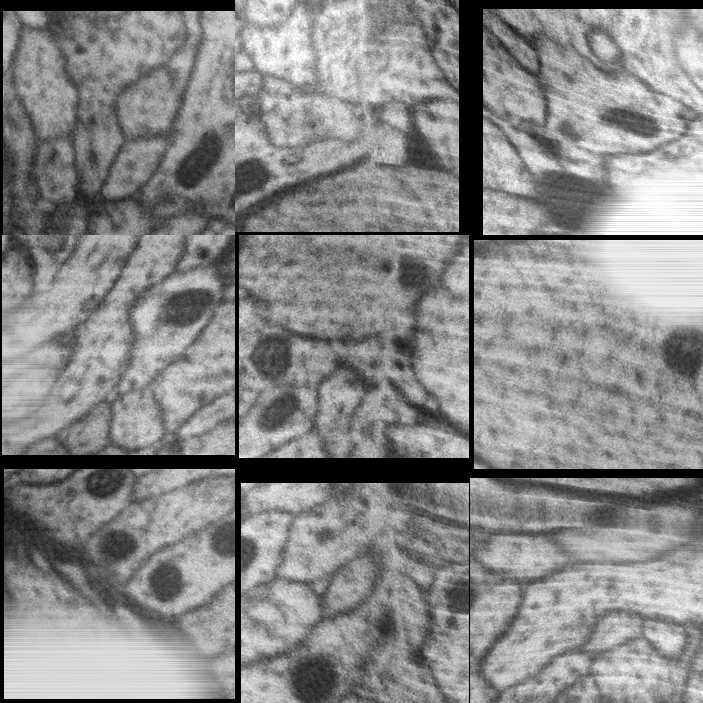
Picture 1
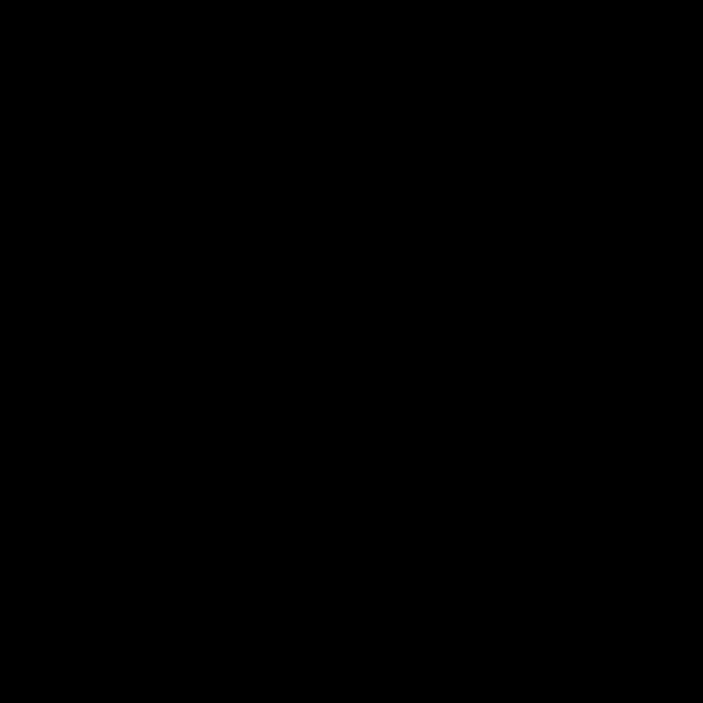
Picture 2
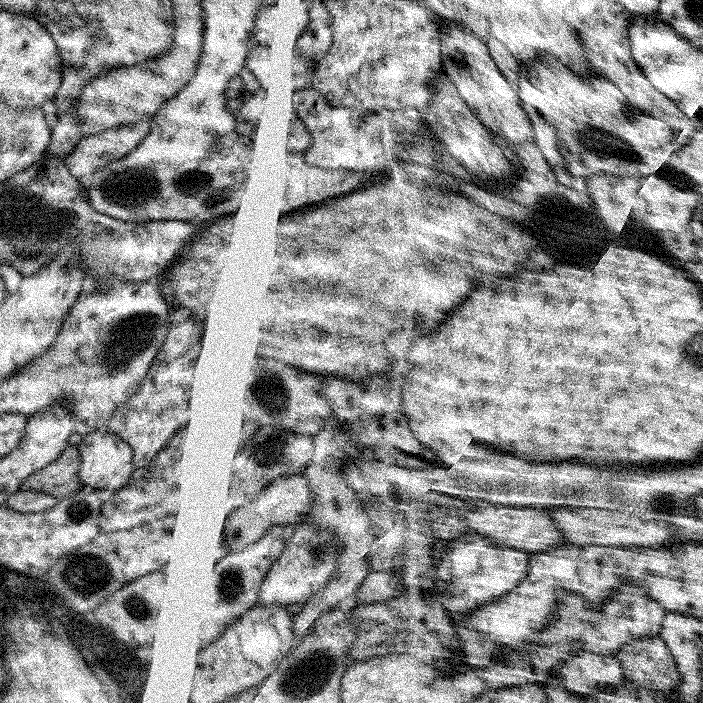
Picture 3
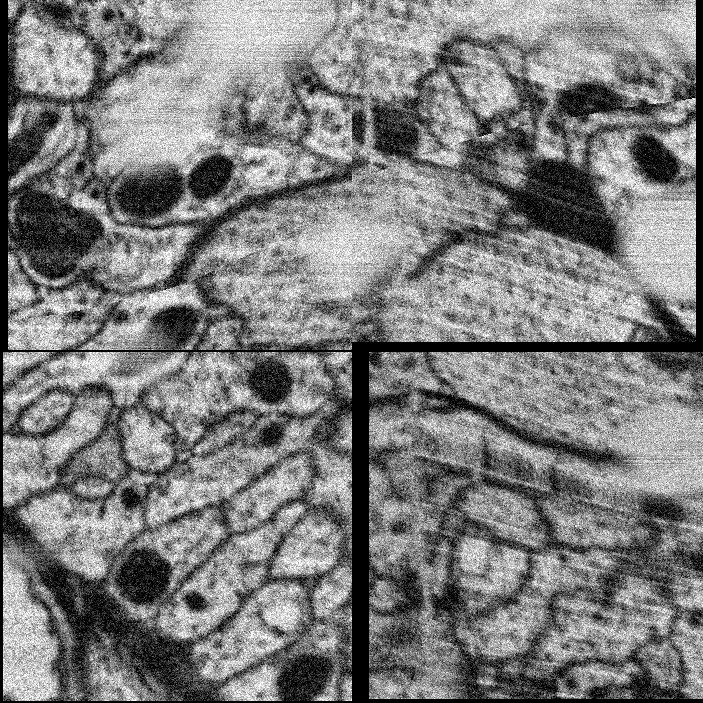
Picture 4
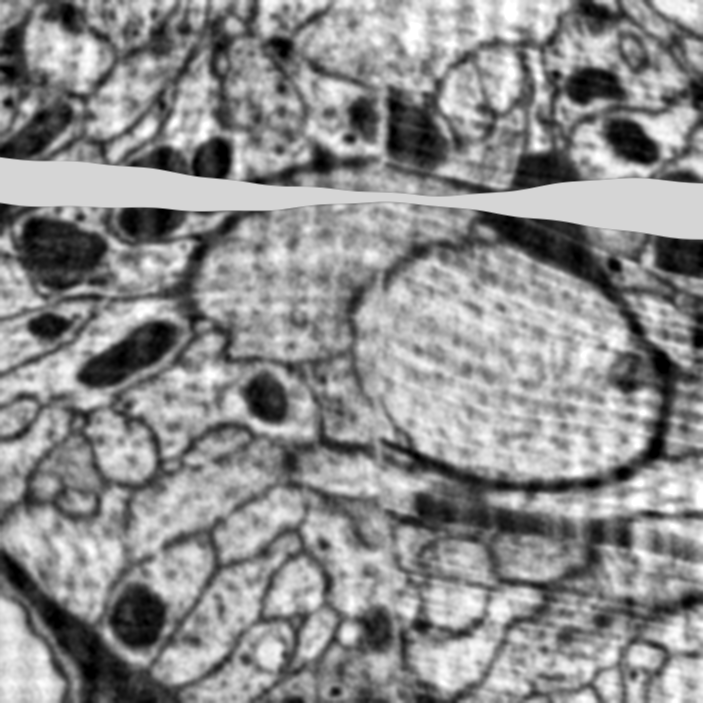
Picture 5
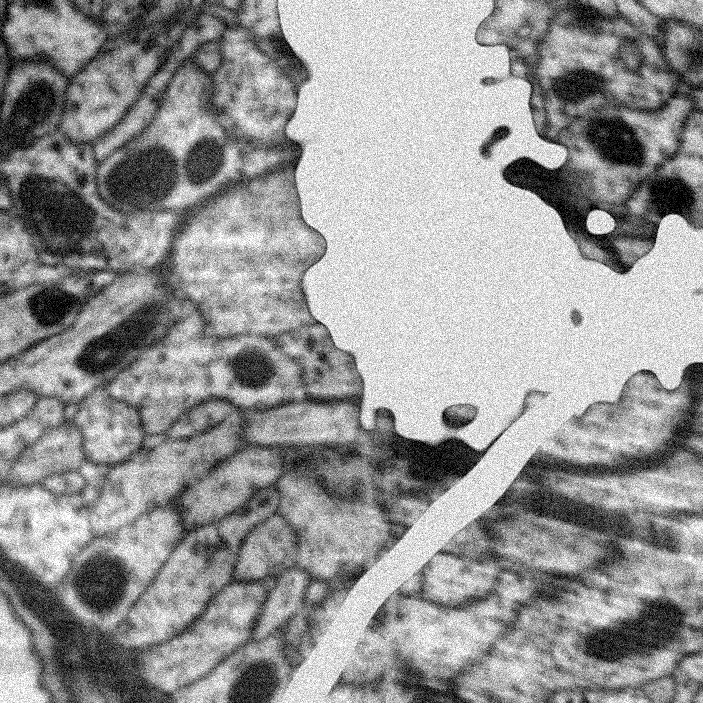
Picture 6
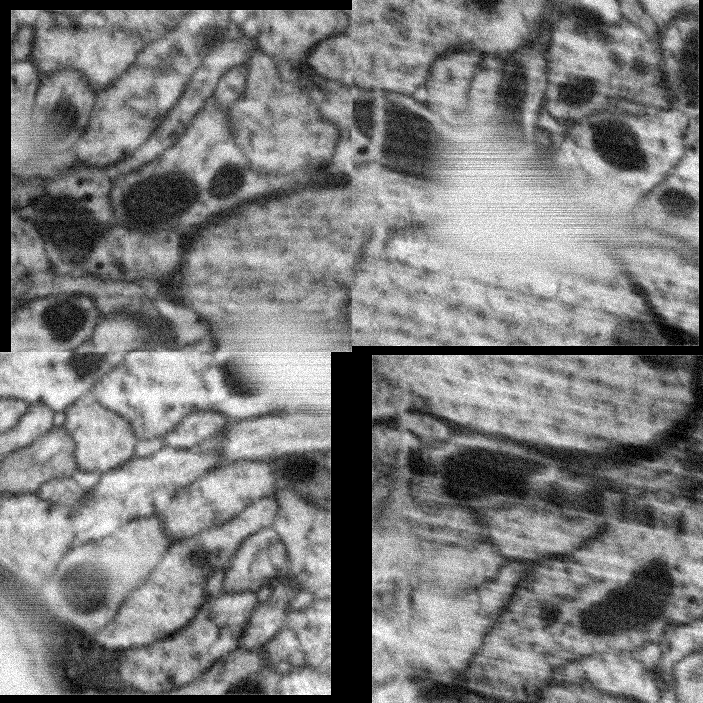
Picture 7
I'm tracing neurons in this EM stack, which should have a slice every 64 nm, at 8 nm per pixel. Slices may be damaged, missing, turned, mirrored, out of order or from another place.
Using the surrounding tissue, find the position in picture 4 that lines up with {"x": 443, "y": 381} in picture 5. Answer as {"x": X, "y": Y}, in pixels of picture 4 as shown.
{"x": 470, "y": 337}

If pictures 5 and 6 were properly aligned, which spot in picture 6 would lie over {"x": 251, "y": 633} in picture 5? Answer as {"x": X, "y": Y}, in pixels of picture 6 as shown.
{"x": 223, "y": 592}

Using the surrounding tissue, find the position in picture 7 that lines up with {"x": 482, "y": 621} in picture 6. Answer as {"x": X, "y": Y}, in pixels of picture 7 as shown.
{"x": 489, "y": 611}

